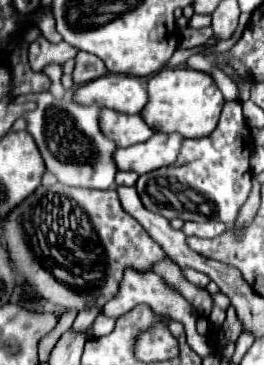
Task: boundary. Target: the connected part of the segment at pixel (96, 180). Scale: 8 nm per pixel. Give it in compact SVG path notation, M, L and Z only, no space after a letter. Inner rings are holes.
M48 91L18 97L18 103L26 101L36 101L36 109L24 113L24 119L28 121L28 133L34 137L46 169L54 173L60 183L88 189L116 187L116 165L112 159L116 145L102 135L98 125L100 109L96 105L84 107L74 101L58 101Z

